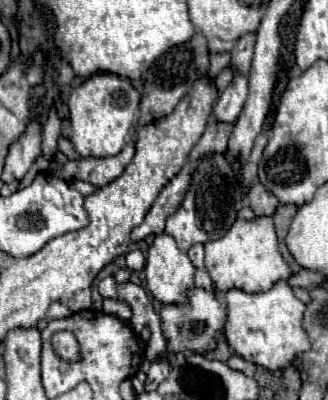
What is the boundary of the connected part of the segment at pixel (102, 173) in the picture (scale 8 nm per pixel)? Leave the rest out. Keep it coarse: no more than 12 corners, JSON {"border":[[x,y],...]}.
{"border":[[132,137],[118,155],[52,163],[50,173],[104,187],[134,157]]}

